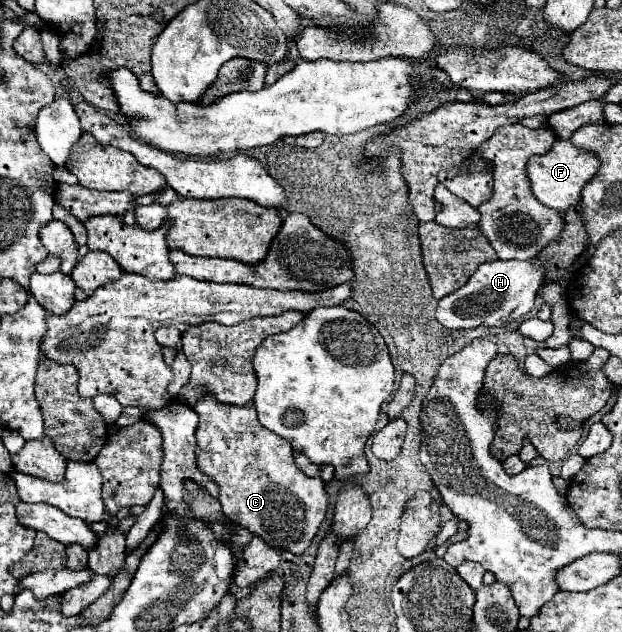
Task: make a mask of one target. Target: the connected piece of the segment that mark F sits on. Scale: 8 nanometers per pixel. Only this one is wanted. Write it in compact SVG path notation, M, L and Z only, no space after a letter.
M556 140L556 144L548 154L530 158L526 172L530 176L534 196L542 204L556 208L560 212L566 212L570 206L582 200L582 188L586 186L586 182L592 180L598 168L600 168L600 160L598 156L594 156L594 152L584 152L582 148L574 146L570 140Z

